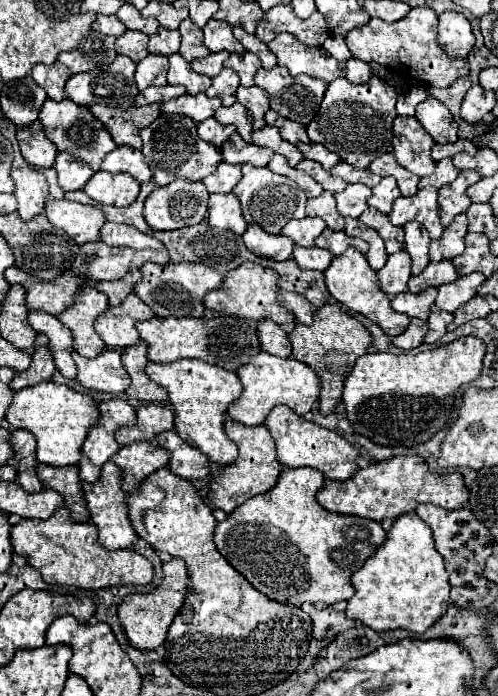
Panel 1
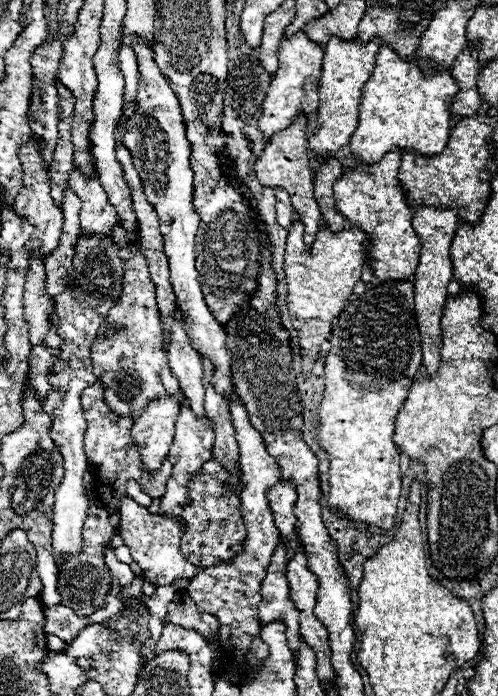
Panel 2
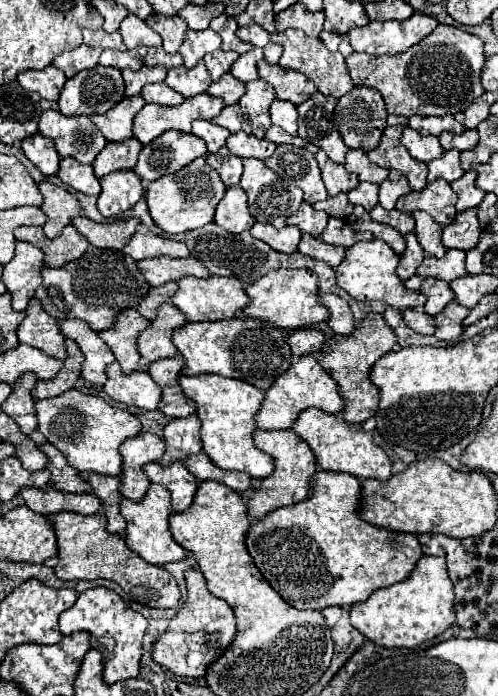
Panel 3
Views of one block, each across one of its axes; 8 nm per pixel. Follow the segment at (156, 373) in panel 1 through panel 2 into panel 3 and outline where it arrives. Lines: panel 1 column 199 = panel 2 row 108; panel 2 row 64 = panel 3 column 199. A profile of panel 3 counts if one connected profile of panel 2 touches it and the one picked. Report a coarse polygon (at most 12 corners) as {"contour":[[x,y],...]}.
{"contour":[[218,374],[180,376],[202,448],[218,468],[264,478],[252,442],[262,390]]}

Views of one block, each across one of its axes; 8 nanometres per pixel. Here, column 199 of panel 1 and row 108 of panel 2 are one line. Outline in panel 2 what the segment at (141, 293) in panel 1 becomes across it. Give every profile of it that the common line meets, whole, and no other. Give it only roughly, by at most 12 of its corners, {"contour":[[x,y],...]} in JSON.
{"contour":[[304,32],[280,42],[264,98],[264,138],[318,110],[324,50]]}

